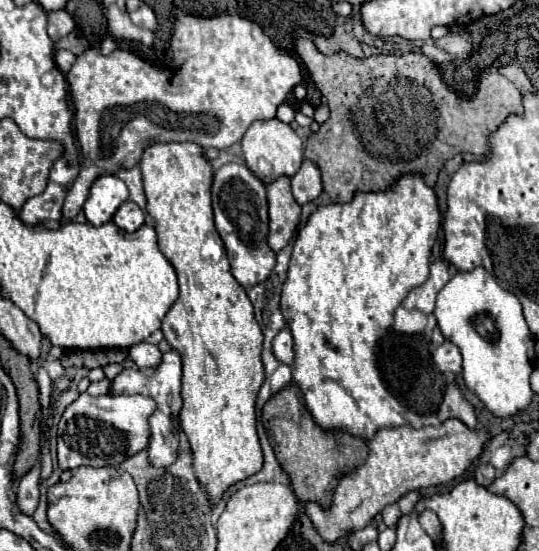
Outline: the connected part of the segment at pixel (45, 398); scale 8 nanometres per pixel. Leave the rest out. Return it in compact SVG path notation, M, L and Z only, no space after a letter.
M42 365L38 375L38 387L40 387L40 403L44 405L44 419L46 419L46 405L50 405L50 377Z

